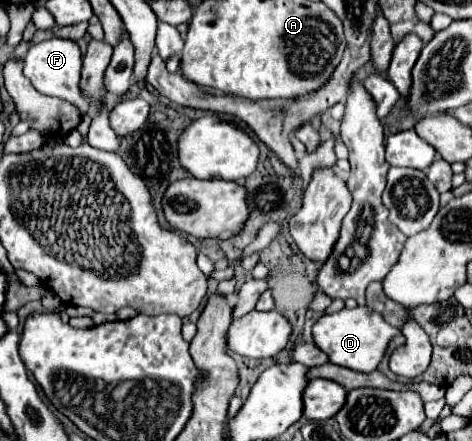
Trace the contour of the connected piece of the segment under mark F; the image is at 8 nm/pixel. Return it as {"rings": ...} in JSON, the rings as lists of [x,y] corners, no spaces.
{"rings":[[[51,38],[41,44],[33,44],[25,56],[25,76],[31,80],[37,92],[51,94],[55,98],[63,98],[73,102],[81,114],[87,114],[89,100],[79,92],[79,78],[81,78],[81,50],[75,42]]]}

